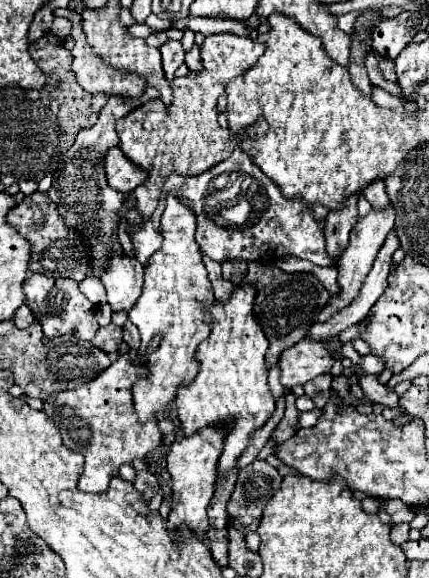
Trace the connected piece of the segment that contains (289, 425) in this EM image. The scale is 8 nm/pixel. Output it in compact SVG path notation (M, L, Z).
M286 391L284 399L286 399L284 419L278 423L276 431L272 433L272 437L274 437L276 443L288 441L288 437L292 437L292 433L298 431L298 419L300 419L300 413L298 413L298 409L296 409L296 395L294 395L292 391Z

